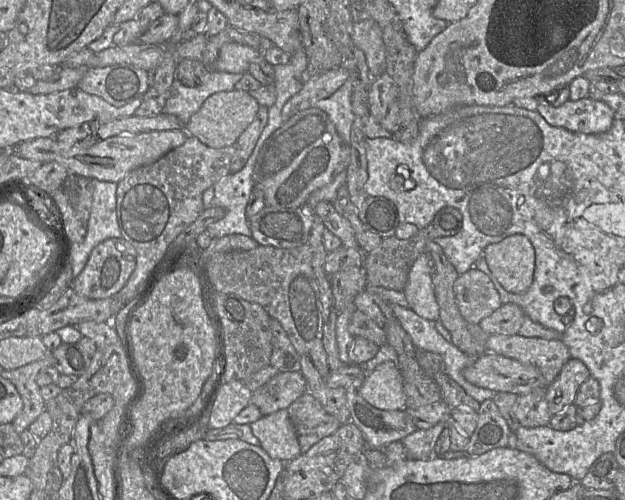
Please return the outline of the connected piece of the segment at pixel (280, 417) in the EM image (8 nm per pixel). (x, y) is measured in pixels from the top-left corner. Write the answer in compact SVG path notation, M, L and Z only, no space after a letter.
M280 409L250 424L260 446L276 460L287 463L301 454L287 409Z

